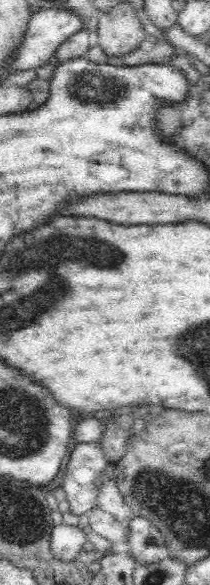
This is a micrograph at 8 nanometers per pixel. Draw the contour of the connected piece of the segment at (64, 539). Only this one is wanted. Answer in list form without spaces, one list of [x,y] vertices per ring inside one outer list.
[[[67,524],[54,526],[50,533],[50,552],[56,561],[74,561],[87,542],[87,534],[80,527]]]

